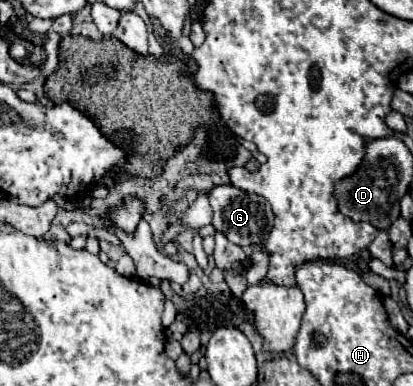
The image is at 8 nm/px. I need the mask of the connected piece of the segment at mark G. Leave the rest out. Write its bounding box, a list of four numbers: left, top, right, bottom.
[209,185,273,247]

